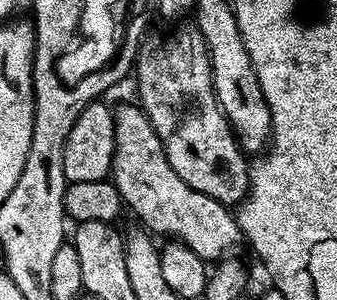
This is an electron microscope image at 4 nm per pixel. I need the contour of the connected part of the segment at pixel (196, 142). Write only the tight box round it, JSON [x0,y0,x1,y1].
[137,24,250,207]

